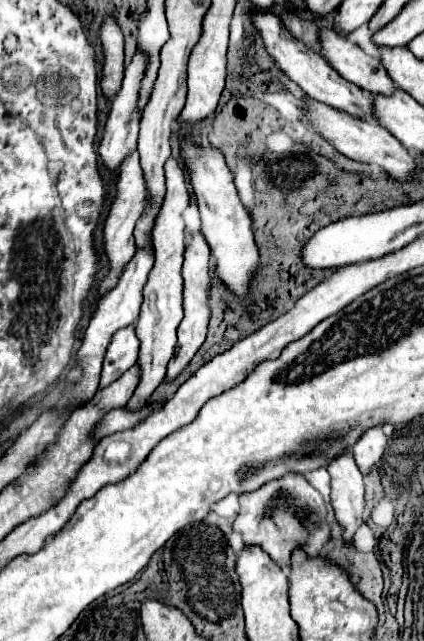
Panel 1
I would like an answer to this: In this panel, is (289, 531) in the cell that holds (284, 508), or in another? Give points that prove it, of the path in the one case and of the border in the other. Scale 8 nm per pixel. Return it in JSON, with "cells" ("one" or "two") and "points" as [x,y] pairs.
{"cells":"one","points":[[288,519]]}

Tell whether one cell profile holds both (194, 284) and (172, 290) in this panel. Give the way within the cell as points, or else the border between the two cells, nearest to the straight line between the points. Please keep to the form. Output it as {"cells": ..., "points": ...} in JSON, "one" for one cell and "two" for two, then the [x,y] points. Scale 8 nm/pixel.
{"cells":"two","points":[[166,370],[169,362],[175,355],[178,340],[177,328],[184,318],[182,307],[184,288],[182,267],[188,236]]}

